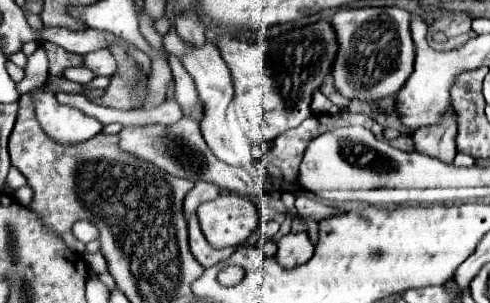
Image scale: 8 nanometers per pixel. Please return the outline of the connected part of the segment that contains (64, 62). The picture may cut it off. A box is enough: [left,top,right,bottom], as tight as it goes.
[42,43,84,77]

